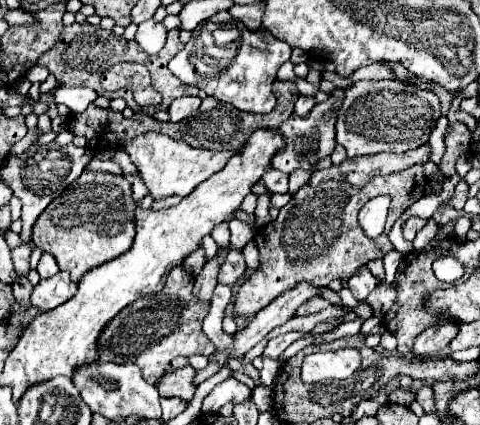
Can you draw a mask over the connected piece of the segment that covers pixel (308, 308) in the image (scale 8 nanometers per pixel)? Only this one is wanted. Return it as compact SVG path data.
M313 297L313 299L309 299L305 304L299 307L299 315L297 316L305 316L313 313L317 313L325 307L329 307L330 303L327 303L322 297Z

